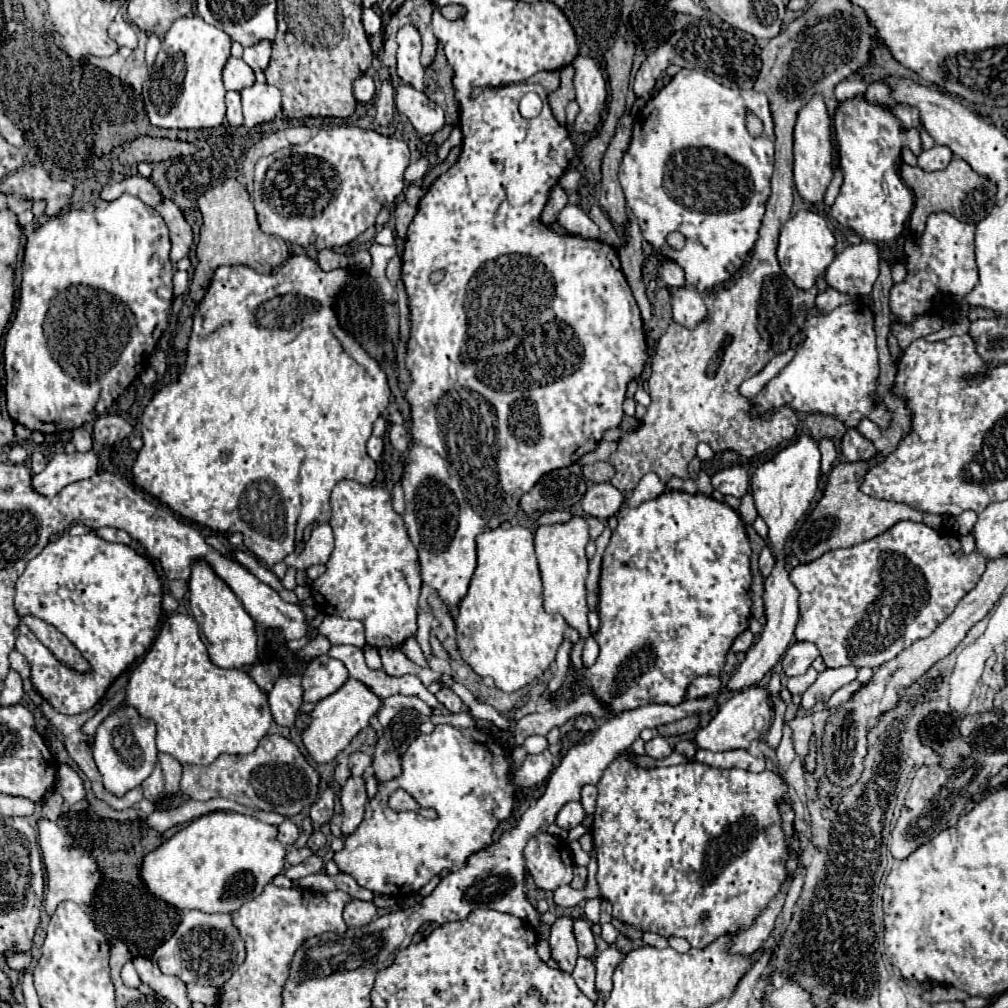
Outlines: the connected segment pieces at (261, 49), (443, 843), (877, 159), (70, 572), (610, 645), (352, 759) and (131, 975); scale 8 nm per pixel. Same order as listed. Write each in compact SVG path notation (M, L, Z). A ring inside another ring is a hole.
M260 41L258 45L254 47L246 47L244 49L244 61L254 69L254 71L264 71L270 63L270 47L272 43L270 41Z
M436 725L434 733L430 735L420 733L412 741L410 749L402 757L402 775L388 781L386 785L378 785L376 797L366 805L362 823L352 835L344 839L344 849L334 855L334 863L342 873L352 875L358 881L358 885L370 889L372 893L396 895L396 891L400 893L420 891L442 869L448 869L448 871L460 869L474 851L484 849L486 845L492 843L492 833L496 825L500 821L510 819L512 815L516 787L520 787L516 779L522 779L522 787L534 787L546 781L552 769L554 769L554 763L548 749L538 755L528 755L524 765L518 771L512 771L512 757L490 735L474 727L460 731L450 725ZM396 789L408 791L420 807L434 809L438 817L424 819L414 811L400 811L400 813L392 811L388 807L388 797Z
M850 99L836 109L834 133L844 183L830 207L830 215L866 241L880 243L896 239L914 207L914 195L898 175L898 159L902 147L912 149L916 155L922 151L918 131L904 131L900 121L884 107L876 107L864 99Z
M62 533L56 541L50 541L44 551L34 557L28 565L26 571L18 577L16 581L16 611L20 617L24 615L34 615L48 625L54 625L60 633L64 633L88 659L92 671L90 673L76 673L68 667L64 667L40 641L38 637L24 625L20 623L18 629L18 641L16 649L30 661L32 667L32 683L40 691L40 695L54 705L60 713L82 713L92 709L106 693L106 689L112 685L112 681L128 669L136 659L140 659L146 649L150 649L160 613L162 613L162 583L158 581L158 575L154 571L154 565L148 561L148 557L136 553L128 545L120 543L108 543L102 541L100 537L86 533L80 537L72 537L68 533Z
M666 491L660 497L646 501L636 509L622 507L618 511L616 519L618 519L618 527L612 531L610 545L604 551L602 573L600 573L598 615L600 615L602 625L596 635L596 641L600 645L600 657L592 667L586 669L584 679L586 679L586 685L598 695L598 699L602 703L606 703L614 713L630 711L630 709L636 709L636 707L648 705L648 703L678 705L678 703L682 703L682 699L686 695L686 687L690 685L690 681L694 681L694 677L722 673L724 659L726 659L726 653L728 653L734 637L738 637L748 627L748 617L750 617L748 587L750 587L750 553L752 553L750 545L748 545L748 535L746 535L740 515L734 509L730 509L726 503L716 501L702 493L690 495L684 491Z
M356 751L356 753L348 755L348 767L350 767L350 771L352 771L354 777L360 777L370 763L372 763L372 757L366 755L366 753L362 753L362 751Z
M128 961L123 966L121 971L121 978L123 983L129 988L138 988L141 984L132 961Z

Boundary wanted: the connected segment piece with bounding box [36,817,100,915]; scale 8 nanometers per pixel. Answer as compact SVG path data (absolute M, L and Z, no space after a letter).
M40 817L38 821L38 845L42 851L42 861L46 865L46 873L48 873L48 889L46 889L46 913L54 913L54 909L58 907L58 903L62 901L74 901L78 905L90 905L94 891L100 883L100 871L96 861L82 849L68 845L66 841L66 833L62 833L62 829L46 819Z

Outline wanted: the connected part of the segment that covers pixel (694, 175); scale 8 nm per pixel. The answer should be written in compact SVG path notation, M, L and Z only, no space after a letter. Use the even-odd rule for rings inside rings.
M680 69L680 73L676 73L672 81L640 109L634 121L630 147L620 165L620 185L644 239L656 251L676 261L684 269L686 281L700 293L728 281L754 249L770 197L774 146L774 123L764 93L754 89L730 89L698 71ZM746 109L754 111L764 123L762 137L752 139L748 135L744 121ZM672 231L680 231L686 237L684 249L676 251L666 243L666 235Z

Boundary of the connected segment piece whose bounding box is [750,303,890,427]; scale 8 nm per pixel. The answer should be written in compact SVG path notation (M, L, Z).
M848 303L840 305L828 315L808 317L804 323L806 341L798 349L796 357L778 373L778 377L770 379L766 387L752 397L754 403L752 415L760 415L770 409L778 409L780 405L790 405L794 411L810 411L810 413L830 413L834 417L842 417L848 427L856 427L862 417L872 419L880 427L890 425L890 413L884 409L880 399L874 395L876 379L878 379L878 351L876 351L876 333L874 333L874 317L868 305L864 303Z

